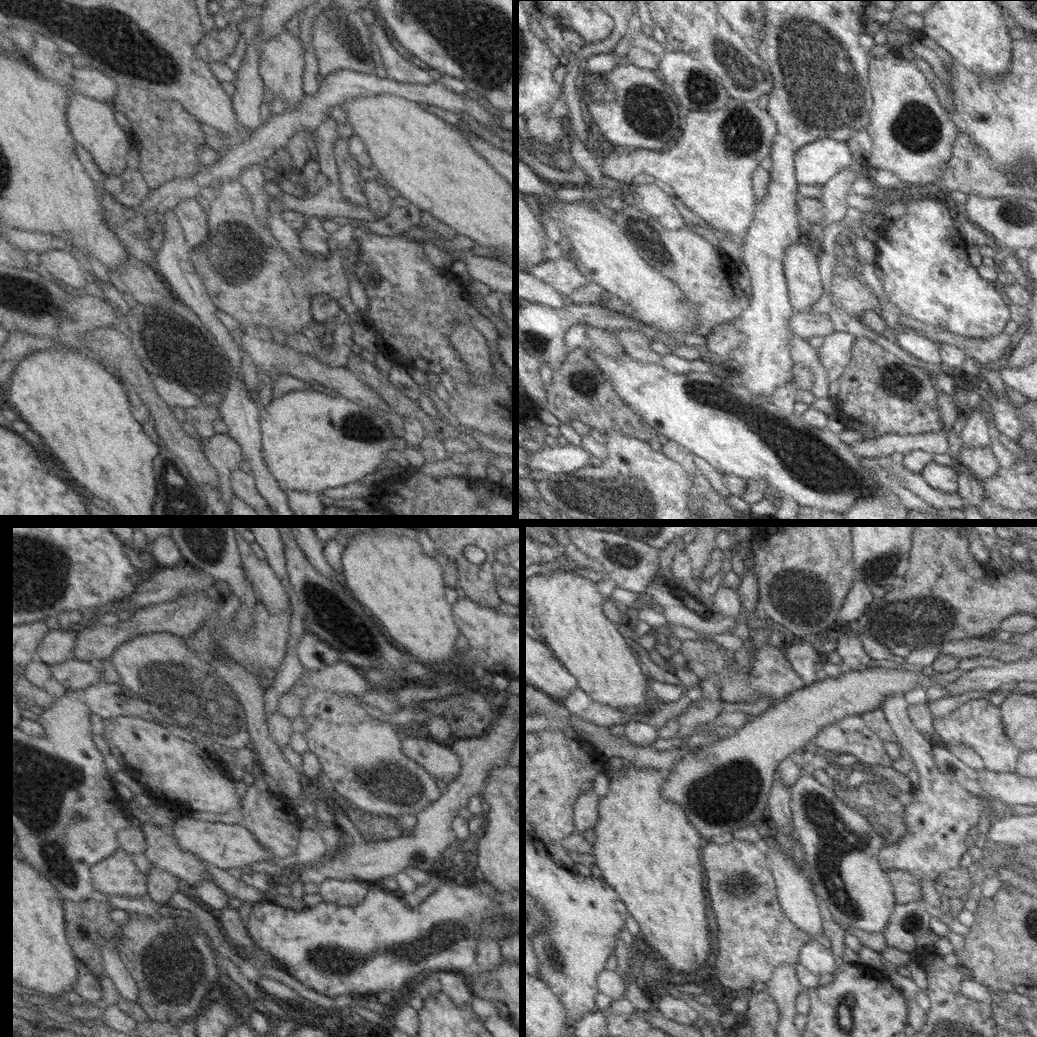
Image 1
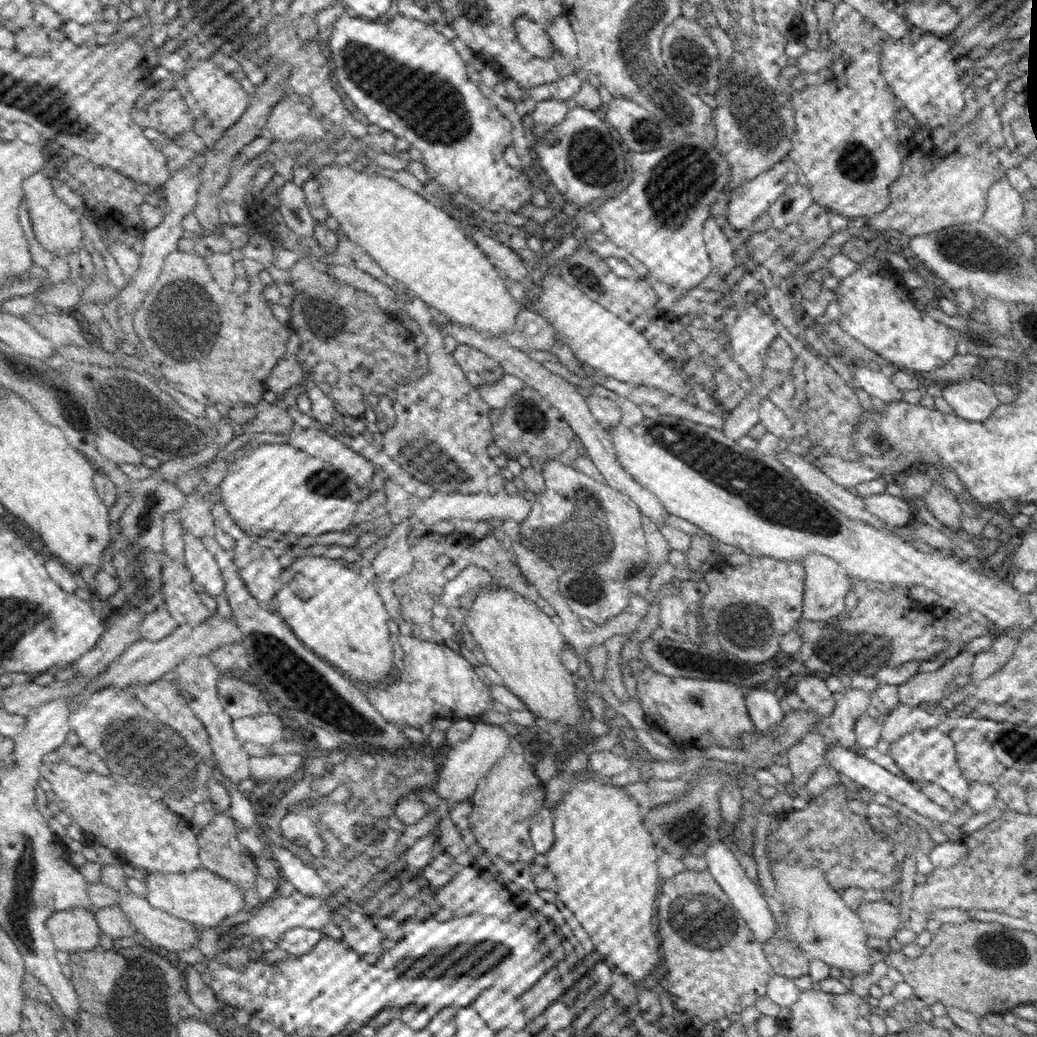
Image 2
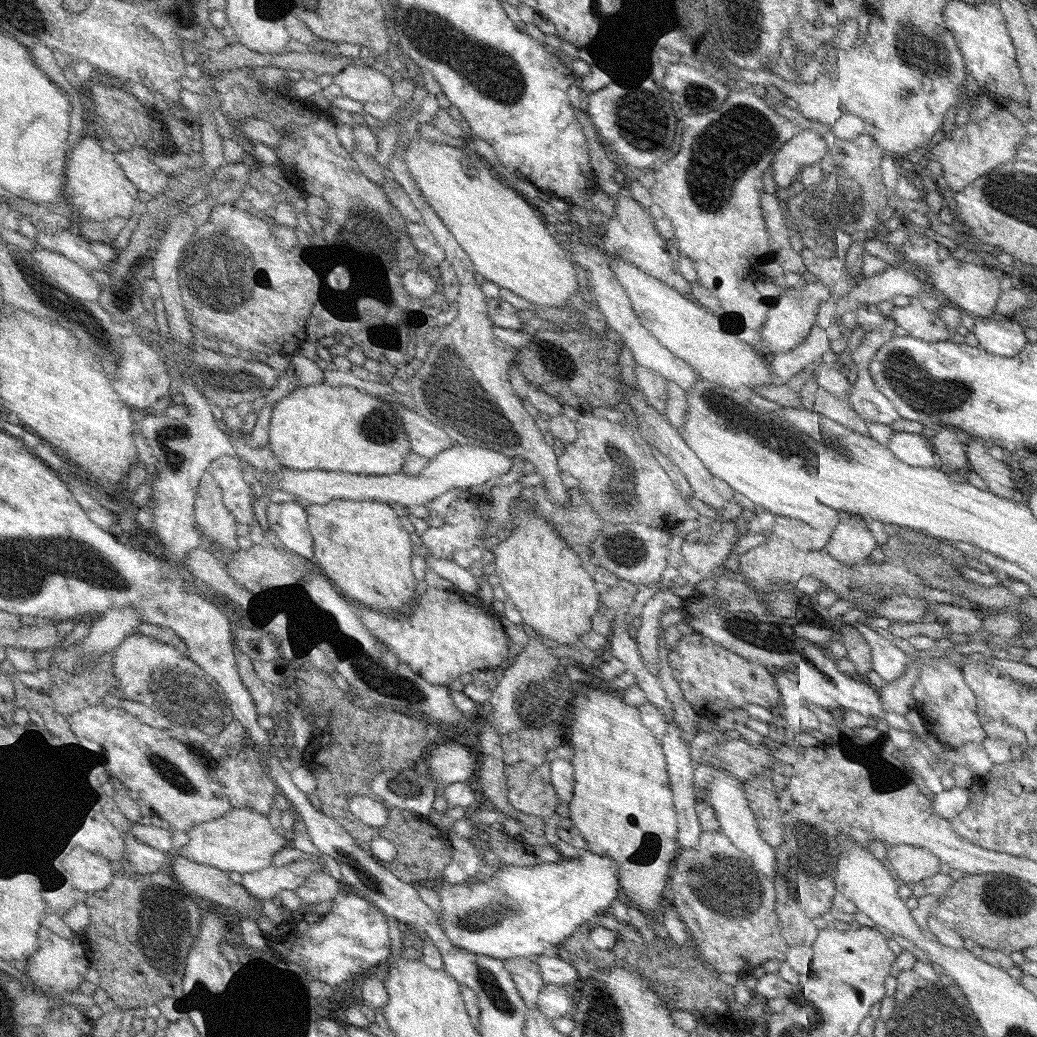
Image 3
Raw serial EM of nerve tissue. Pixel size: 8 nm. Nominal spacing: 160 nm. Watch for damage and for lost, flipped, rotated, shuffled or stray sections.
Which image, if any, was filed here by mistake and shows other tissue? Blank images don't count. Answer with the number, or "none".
none

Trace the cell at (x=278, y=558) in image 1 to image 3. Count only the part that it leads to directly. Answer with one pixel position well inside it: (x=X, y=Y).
(x=239, y=496)

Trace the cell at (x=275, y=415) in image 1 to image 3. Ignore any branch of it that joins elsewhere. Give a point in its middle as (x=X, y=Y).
(x=318, y=428)

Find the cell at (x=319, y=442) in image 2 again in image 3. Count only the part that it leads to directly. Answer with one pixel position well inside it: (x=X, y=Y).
(x=428, y=440)

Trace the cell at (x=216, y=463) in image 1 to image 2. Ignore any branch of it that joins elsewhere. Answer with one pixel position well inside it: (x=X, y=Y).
(x=197, y=520)

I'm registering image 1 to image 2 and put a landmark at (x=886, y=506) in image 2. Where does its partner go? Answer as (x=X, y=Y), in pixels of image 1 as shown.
(x=930, y=472)

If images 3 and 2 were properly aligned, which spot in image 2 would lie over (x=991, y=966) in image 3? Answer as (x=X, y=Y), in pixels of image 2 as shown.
(x=971, y=1023)

